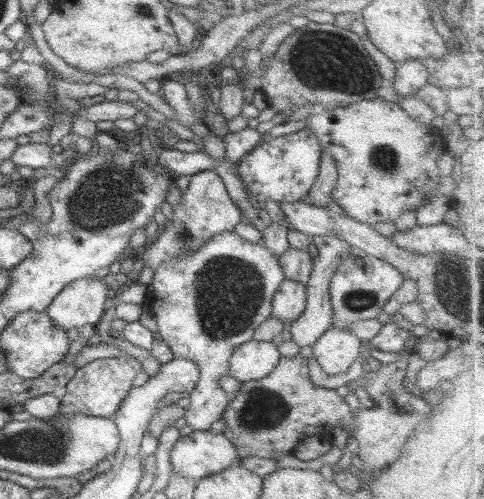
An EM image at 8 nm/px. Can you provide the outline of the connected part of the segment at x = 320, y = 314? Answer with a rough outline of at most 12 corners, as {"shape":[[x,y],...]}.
{"shape":[[333,235],[317,248],[304,286],[303,313],[287,326],[291,342],[311,347],[331,328],[328,282],[352,247]]}

